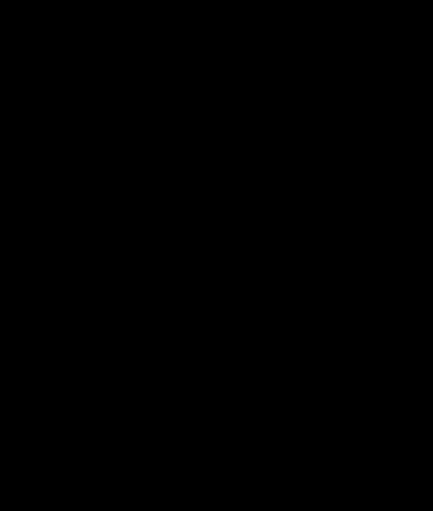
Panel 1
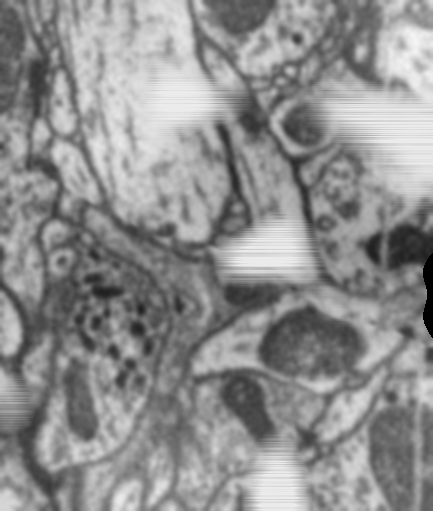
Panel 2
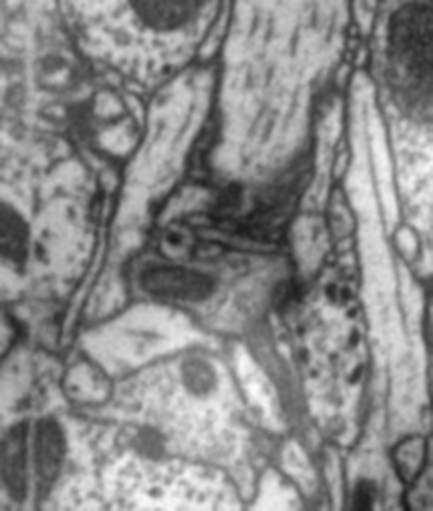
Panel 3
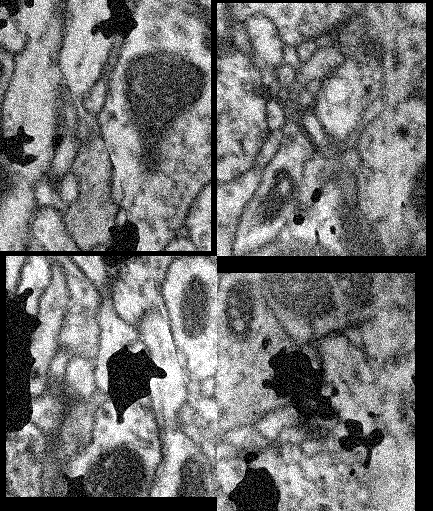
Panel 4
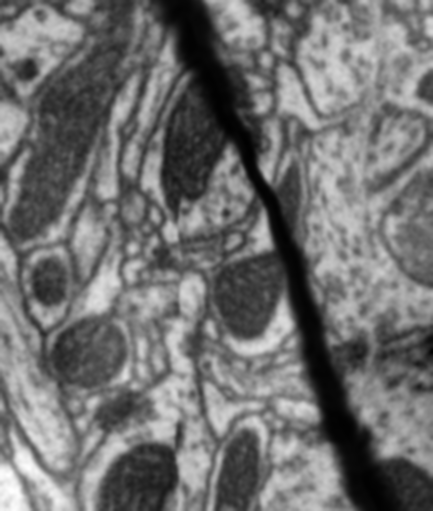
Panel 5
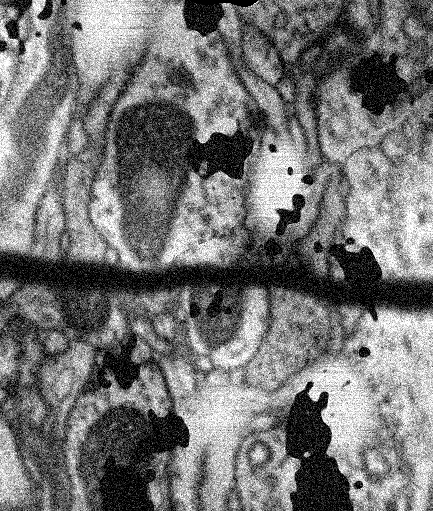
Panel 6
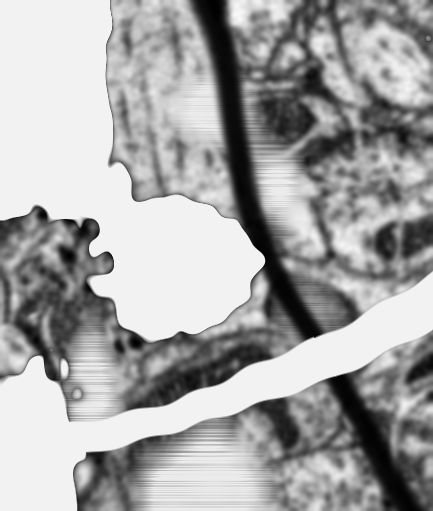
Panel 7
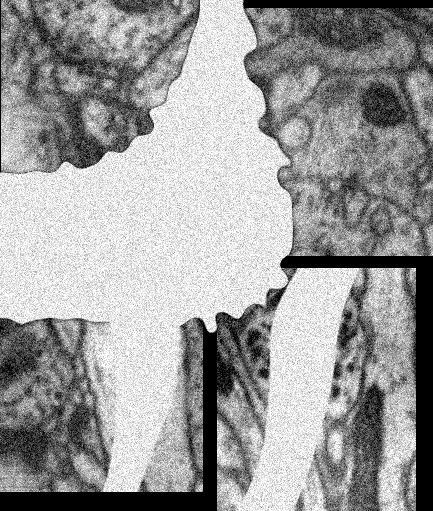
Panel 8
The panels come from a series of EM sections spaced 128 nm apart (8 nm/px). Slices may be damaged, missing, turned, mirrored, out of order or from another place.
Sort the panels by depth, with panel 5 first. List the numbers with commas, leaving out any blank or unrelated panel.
5, 6, 4, 8, 3, 2, 7

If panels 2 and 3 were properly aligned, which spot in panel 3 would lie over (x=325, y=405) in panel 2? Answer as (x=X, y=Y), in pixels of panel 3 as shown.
(x=123, y=399)

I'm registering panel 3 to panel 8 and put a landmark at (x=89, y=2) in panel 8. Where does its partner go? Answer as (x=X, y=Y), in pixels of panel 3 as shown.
(x=111, y=13)

